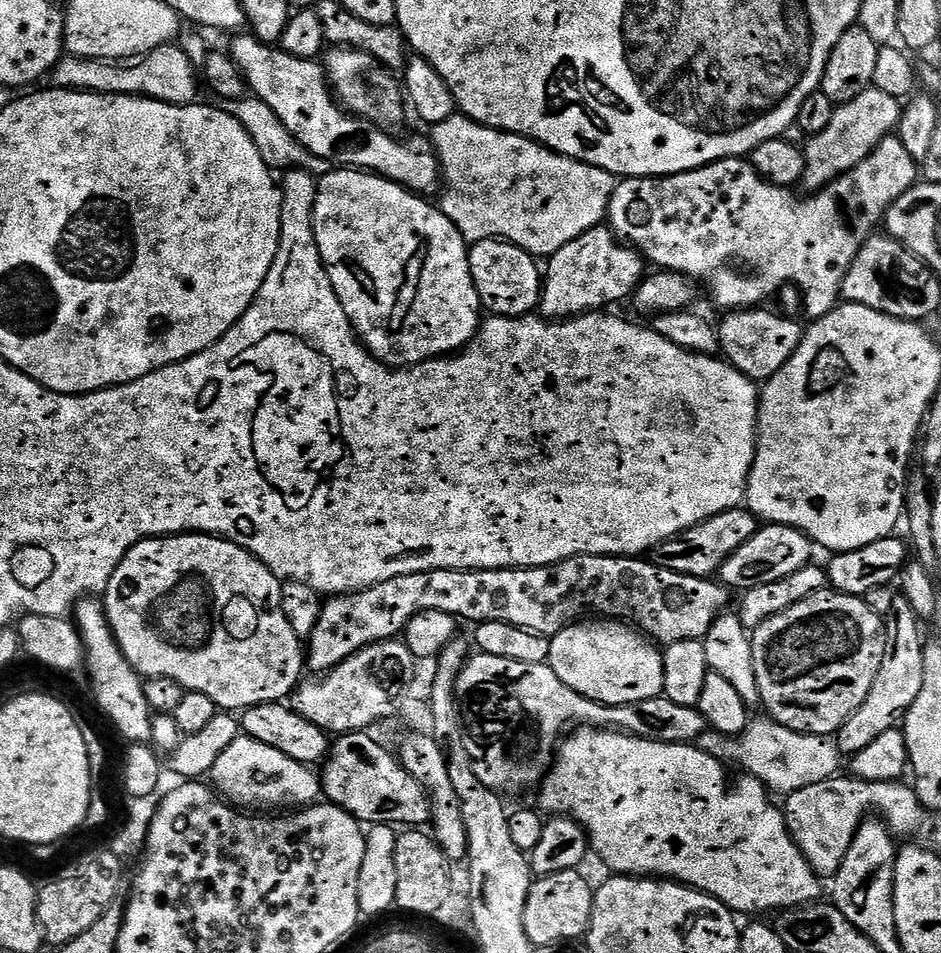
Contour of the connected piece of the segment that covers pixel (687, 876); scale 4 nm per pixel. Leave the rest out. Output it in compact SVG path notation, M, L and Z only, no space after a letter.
M592 726L592 746L576 746L576 748L582 748L582 750L576 750L574 760L570 760L570 764L566 766L596 768L596 770L551 770L538 784L538 790L540 790L538 808L544 814L552 812L550 814L555 814L557 817L569 817L575 820L586 833L591 851L593 853L596 851L600 855L601 862L606 867L613 868L611 870L613 873L633 878L663 878L667 881L679 882L722 901L736 914L741 914L740 912L774 912L773 914L776 914L781 910L811 905L817 899L815 896L820 892L821 881L798 850L798 846L792 841L792 835L789 834L784 821L783 811L777 805L776 808L772 805L771 798L773 797L762 781L756 780L752 775L744 774L741 775L741 780L734 781L728 788L728 776L724 773L726 768L722 761L698 750L693 743L667 744L657 740L647 740L641 736L632 736L629 732L607 730L600 726Z

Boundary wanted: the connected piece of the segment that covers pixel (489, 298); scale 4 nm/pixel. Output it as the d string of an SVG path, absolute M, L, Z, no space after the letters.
M478 240L475 241L469 247L467 260L470 262L470 274L474 278L474 286L478 290L478 294L480 295L480 302L485 313L494 315L494 316L510 316L513 318L519 318L522 316L526 316L537 311L538 305L540 303L540 293L542 291L542 268L540 272L540 268L538 265L537 257L530 255L526 250L522 250L518 246L514 246L510 243L509 240Z

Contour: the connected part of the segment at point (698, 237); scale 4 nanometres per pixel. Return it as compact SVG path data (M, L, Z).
M889 134L865 160L858 162L858 166L854 166L849 172L845 172L843 176L832 181L831 184L827 184L825 188L808 194L804 201L800 201L795 196L795 191L768 183L747 159L729 158L727 160L716 160L713 164L707 164L689 172L679 172L673 176L634 176L621 179L617 183L616 189L612 191L606 220L617 237L635 248L649 265L656 264L652 266L669 272L681 272L689 278L696 277L696 274L712 276L712 292L716 295L717 302L724 307L724 310L743 310L763 305L768 302L764 300L770 299L779 288L784 288L787 284L793 284L804 295L804 308L809 312L809 317L815 318L824 316L836 307L841 299L840 287L858 254L858 250L867 242L868 237L877 231L876 223L879 220L881 223L887 217L890 205L898 198L902 198L902 194L906 194L911 188L915 188L917 183L917 157L910 150L906 150L906 146L901 142L899 135Z

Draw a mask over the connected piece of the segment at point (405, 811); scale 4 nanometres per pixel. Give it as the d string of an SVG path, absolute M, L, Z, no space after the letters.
M367 731L346 732L335 737L323 761L323 795L339 808L344 808L361 825L391 824L420 826L429 819L426 793L421 784L404 769Z

